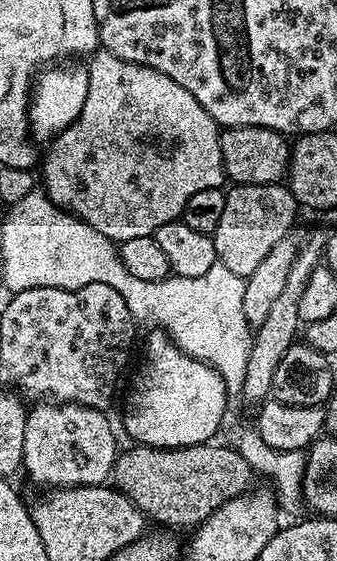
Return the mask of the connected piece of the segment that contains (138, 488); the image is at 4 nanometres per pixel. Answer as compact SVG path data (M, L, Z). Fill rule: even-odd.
M140 444L130 445L130 450L122 449L113 462L112 485L132 500L144 512L146 519L153 521L154 518L157 524L165 528L177 528L173 526L196 528L205 522L224 502L244 494L246 490L250 489L252 482L249 481L255 478L254 470L232 445L213 445L217 444L180 446L170 450Z

